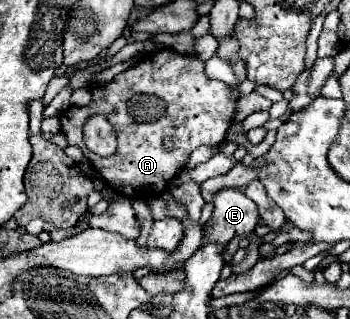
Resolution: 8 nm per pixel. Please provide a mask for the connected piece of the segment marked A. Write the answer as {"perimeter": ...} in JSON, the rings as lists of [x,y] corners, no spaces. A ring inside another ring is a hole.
{"perimeter":[[[168,48],[152,52],[150,58],[144,58],[130,70],[114,76],[112,82],[94,86],[90,92],[92,100],[88,106],[70,106],[62,112],[60,132],[70,146],[82,150],[100,178],[106,184],[120,188],[118,194],[126,198],[150,200],[160,196],[176,172],[188,164],[192,150],[202,144],[218,146],[224,142],[236,114],[236,100],[228,84],[206,78],[204,62],[198,56],[178,54]],[[92,114],[106,116],[118,134],[118,150],[108,158],[94,154],[82,142],[82,126]],[[164,136],[174,138],[176,150],[164,150]]]}

